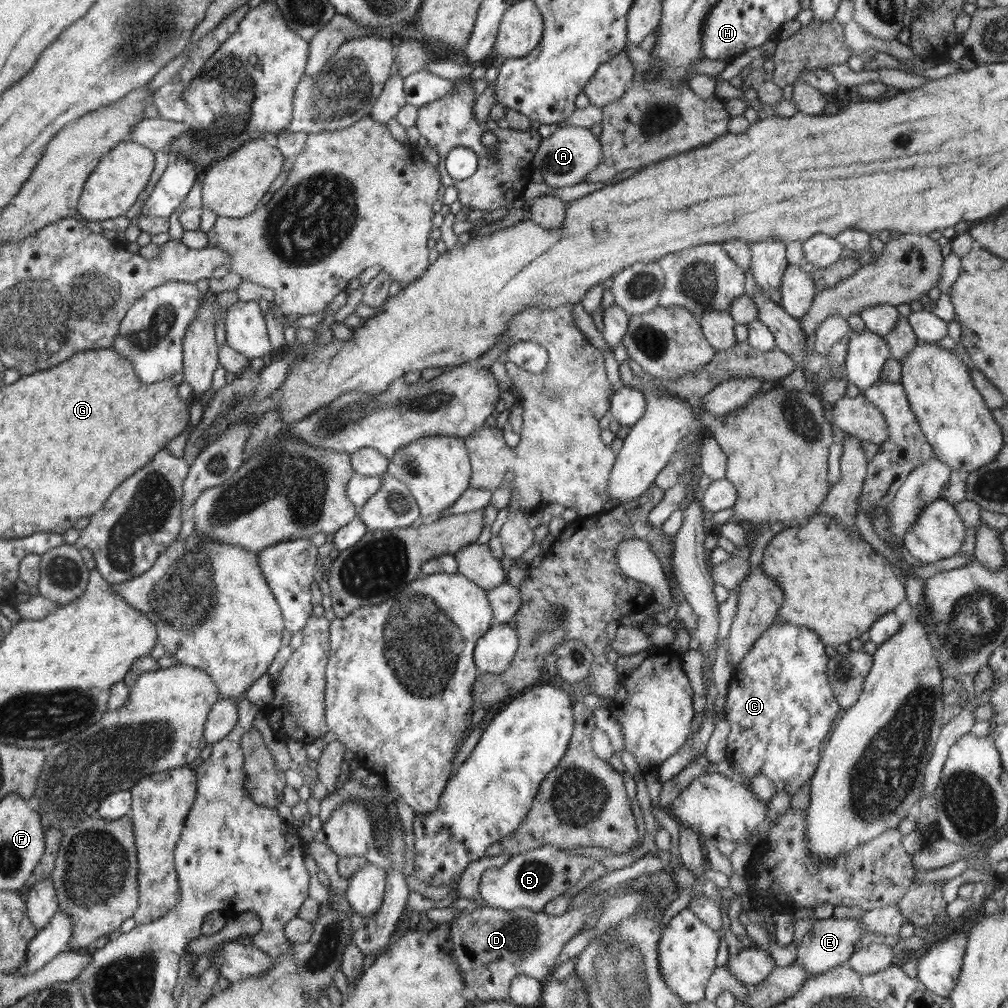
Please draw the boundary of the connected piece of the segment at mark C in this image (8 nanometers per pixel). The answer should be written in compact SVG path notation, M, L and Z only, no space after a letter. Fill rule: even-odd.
M774 622L756 639L744 660L732 672L724 710L725 720L730 725L726 760L732 767L742 768L748 776L767 776L775 784L777 792L794 794L812 778L820 760L820 744L841 709L829 685L829 657L824 651L825 646L820 637L808 628Z

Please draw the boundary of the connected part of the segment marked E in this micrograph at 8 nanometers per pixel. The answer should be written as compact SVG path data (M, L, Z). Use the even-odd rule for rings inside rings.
M830 917L826 920L816 920L810 931L802 938L796 951L796 962L809 976L820 976L828 970L848 964L857 945L866 941L867 936L862 931L862 924L854 918Z

